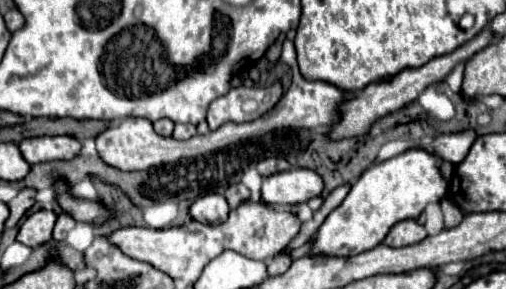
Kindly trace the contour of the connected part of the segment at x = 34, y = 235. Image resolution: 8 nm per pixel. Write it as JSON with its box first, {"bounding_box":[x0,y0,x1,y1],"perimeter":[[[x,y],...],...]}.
{"bounding_box":[18,211,56,249],"perimeter":[[[38,211],[32,213],[20,227],[18,231],[18,241],[30,249],[44,245],[52,239],[52,229],[56,223],[56,213],[54,211]]]}

